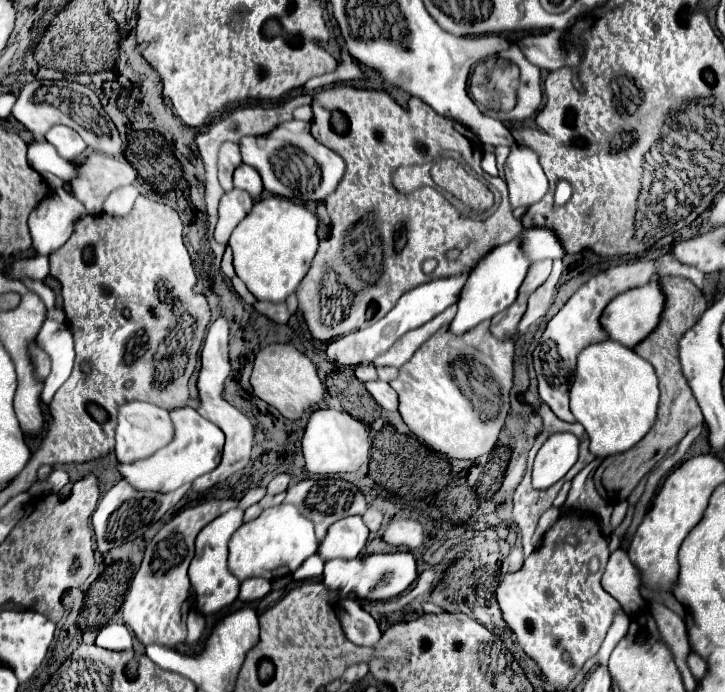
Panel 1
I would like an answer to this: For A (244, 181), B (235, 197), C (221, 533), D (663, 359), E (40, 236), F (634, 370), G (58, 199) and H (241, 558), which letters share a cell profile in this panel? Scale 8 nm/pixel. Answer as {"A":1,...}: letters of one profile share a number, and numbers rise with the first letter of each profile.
{"A":1,"B":2,"C":3,"D":4,"E":5,"F":6,"G":5,"H":7}

